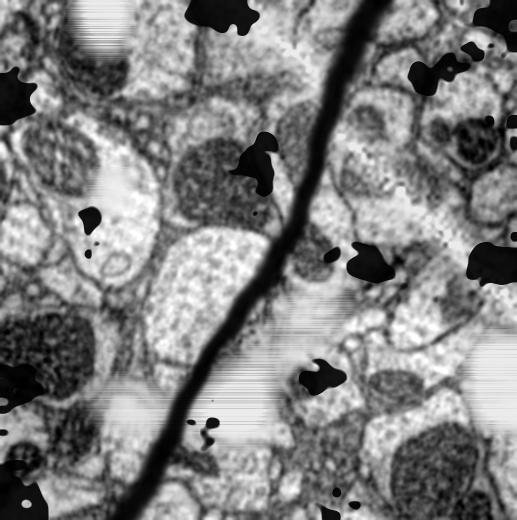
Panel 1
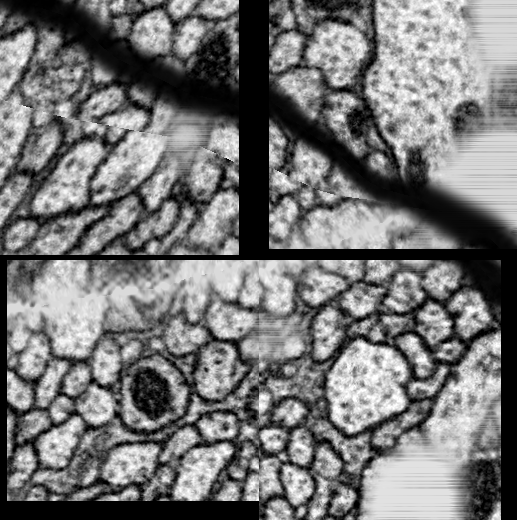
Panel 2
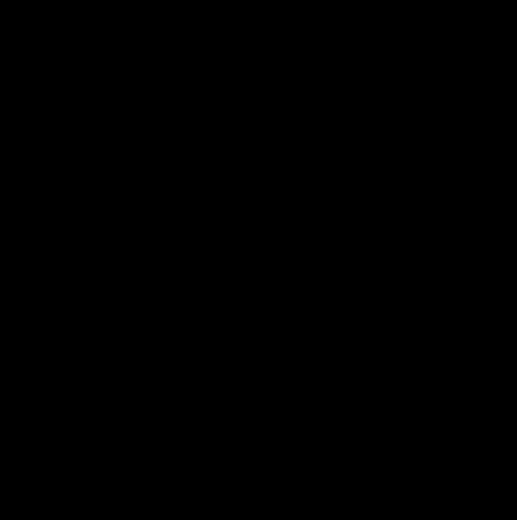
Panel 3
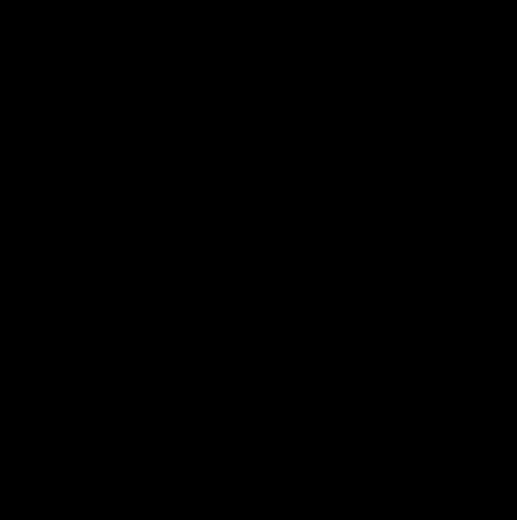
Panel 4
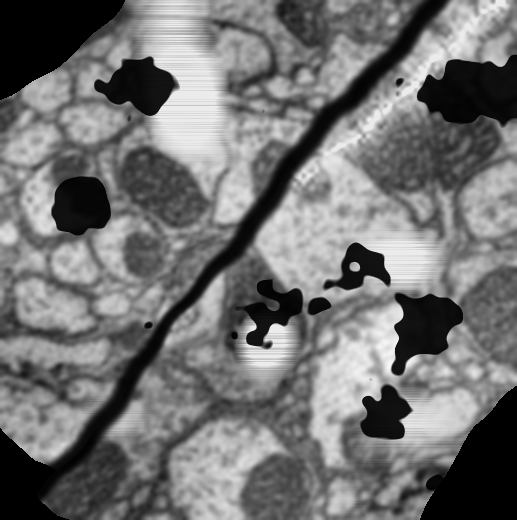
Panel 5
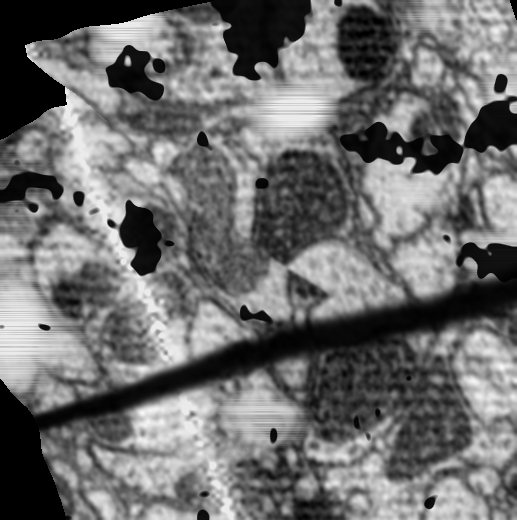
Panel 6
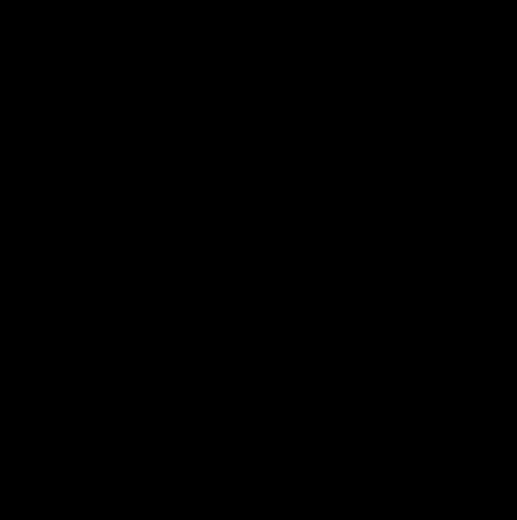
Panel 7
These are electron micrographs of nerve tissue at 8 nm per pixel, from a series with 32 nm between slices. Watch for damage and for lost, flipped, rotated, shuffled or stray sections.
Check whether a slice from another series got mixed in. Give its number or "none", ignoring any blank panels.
2

